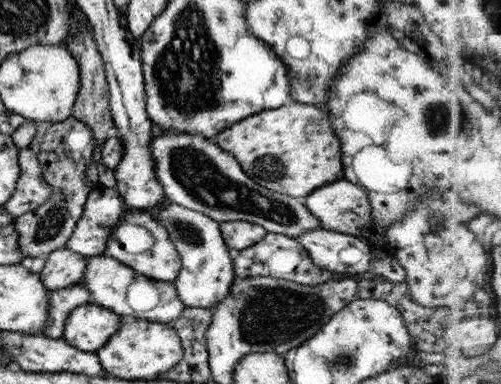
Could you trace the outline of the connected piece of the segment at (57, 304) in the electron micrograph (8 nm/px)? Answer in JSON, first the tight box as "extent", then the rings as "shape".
{"extent":[42,280,90,339],"shape":[[[82,280],[57,291],[47,291],[48,316],[42,335],[51,339],[60,338],[66,317],[78,305],[89,303],[90,298]]]}

